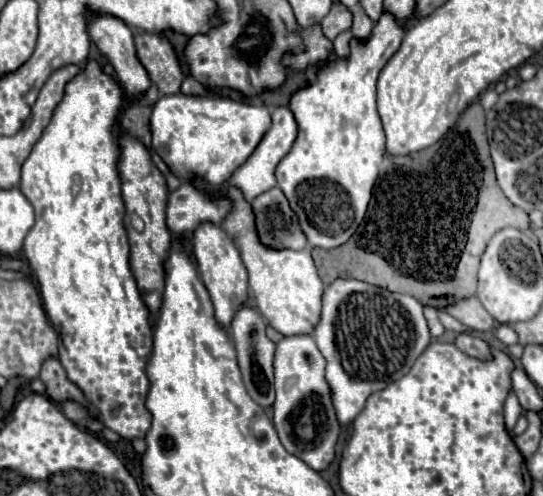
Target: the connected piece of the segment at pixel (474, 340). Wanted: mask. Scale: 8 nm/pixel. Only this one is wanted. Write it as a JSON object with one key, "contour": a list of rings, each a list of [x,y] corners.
{"contour":[[[459,335],[455,345],[469,357],[475,357],[475,359],[481,359],[481,361],[489,361],[493,359],[493,353],[491,353],[491,347],[477,335]]]}

